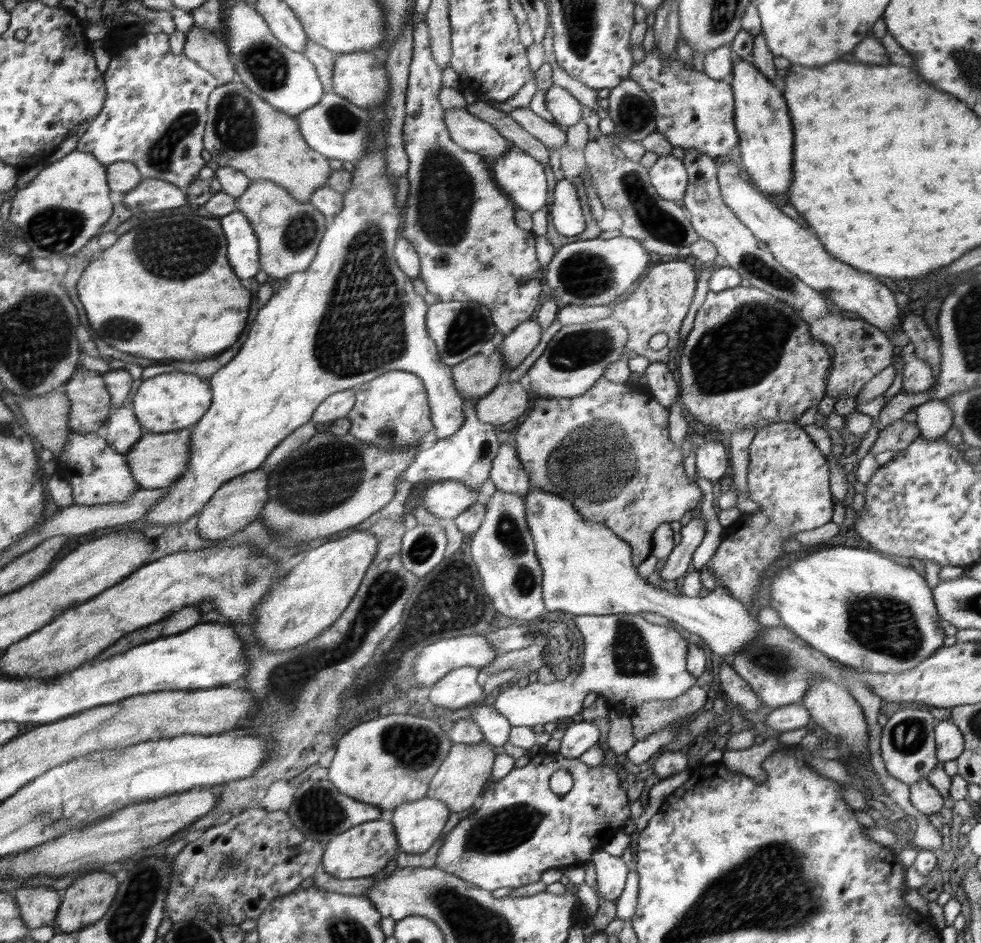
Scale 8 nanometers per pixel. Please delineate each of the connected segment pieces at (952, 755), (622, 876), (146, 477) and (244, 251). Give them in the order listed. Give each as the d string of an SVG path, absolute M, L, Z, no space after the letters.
M951 719L936 722L936 759L940 764L958 759L964 751L964 736Z
M603 849L593 854L596 868L595 892L604 900L616 900L625 889L631 869L620 856L612 856Z
M188 427L182 431L167 433L145 432L131 450L124 454L140 488L148 490L167 488L185 474L192 454L192 429L193 427Z
M235 210L219 219L228 238L230 264L234 264L234 272L238 272L238 276L242 276L243 281L246 281L246 278L255 278L260 271L259 242L249 217Z

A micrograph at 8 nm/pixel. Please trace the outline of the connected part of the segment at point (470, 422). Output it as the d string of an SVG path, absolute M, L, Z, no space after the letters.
M465 400L465 424L453 435L436 441L434 446L424 451L418 451L416 460L410 468L400 476L398 482L420 482L423 480L453 480L467 484L479 495L479 488L489 479L493 468L493 460L497 456L498 438L497 428L491 424L483 423L477 417L476 400Z

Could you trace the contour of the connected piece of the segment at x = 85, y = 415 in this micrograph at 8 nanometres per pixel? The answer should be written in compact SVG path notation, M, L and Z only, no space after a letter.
M85 367L74 371L72 380L66 382L66 396L72 402L69 428L78 434L96 432L109 420L114 408L105 386L104 376Z

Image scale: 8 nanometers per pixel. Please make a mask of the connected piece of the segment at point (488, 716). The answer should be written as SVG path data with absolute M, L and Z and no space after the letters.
M490 700L480 707L476 707L472 716L484 734L486 743L493 747L502 747L506 742L509 742L512 724L492 706Z

